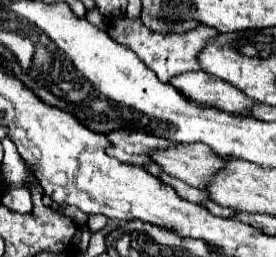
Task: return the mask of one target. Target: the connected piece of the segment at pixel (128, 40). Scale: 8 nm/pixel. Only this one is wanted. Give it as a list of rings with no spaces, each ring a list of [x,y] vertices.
[[[128,16],[124,18],[114,18],[114,22],[108,20],[108,36],[114,38],[118,44],[124,44],[126,48],[134,50],[138,54],[138,58],[146,64],[146,68],[150,68],[158,80],[168,82],[172,76],[176,74],[184,74],[184,72],[192,72],[198,70],[198,50],[206,44],[208,38],[216,36],[218,32],[212,30],[210,26],[196,26],[194,30],[186,32],[186,34],[162,34],[162,32],[152,32],[150,28],[146,28],[140,18],[130,20]]]

